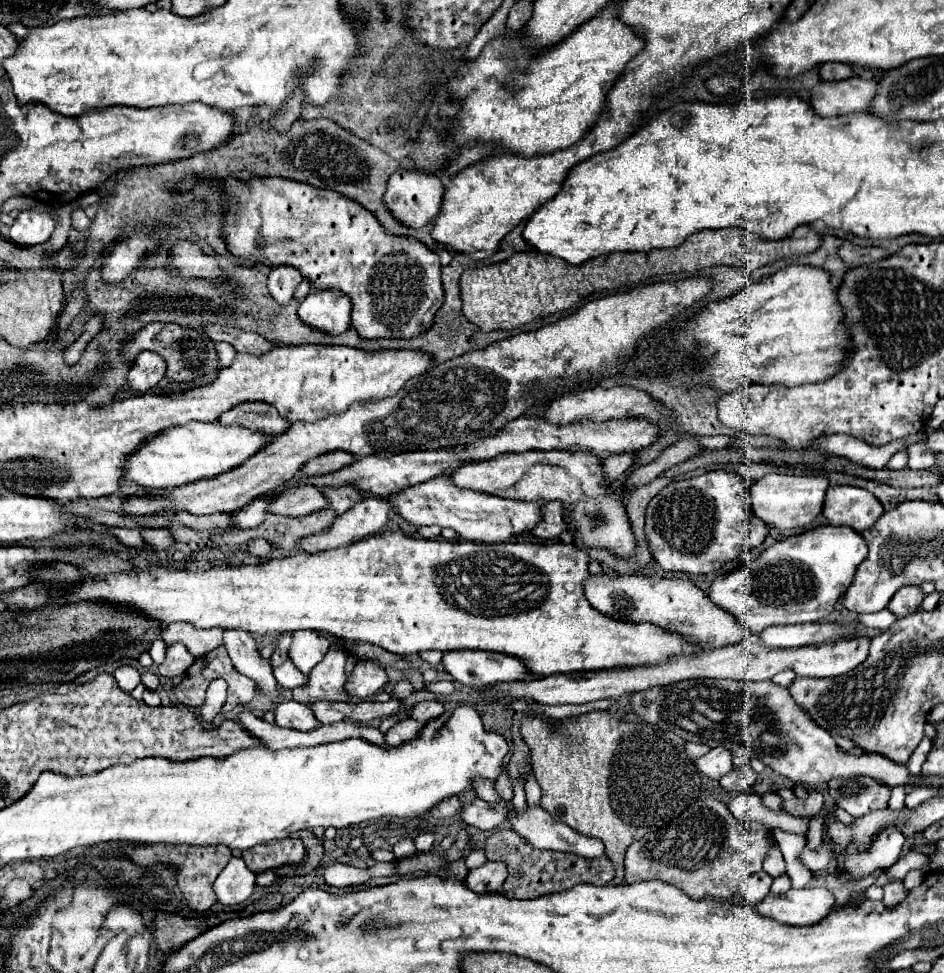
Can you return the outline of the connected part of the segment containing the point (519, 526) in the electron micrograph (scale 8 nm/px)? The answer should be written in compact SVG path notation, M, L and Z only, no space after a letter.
M438 476L424 484L416 484L398 494L392 494L390 500L394 504L394 510L414 526L436 524L440 528L456 530L456 534L460 534L464 540L488 542L488 544L510 542L510 538L530 532L536 526L536 522L540 522L540 514L544 516L544 502L510 500L486 492L462 490L456 488L444 476Z

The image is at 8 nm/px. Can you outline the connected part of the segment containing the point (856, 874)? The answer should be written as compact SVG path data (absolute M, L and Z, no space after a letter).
M888 826L876 842L870 844L868 850L860 854L850 854L844 860L844 872L840 874L844 880L856 880L862 878L878 868L888 868L896 864L896 860L902 854L906 836L902 834L900 826Z

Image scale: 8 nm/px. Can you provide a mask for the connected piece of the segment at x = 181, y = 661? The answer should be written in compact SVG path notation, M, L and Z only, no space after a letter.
M176 642L176 644L168 646L166 660L164 660L162 666L158 666L158 672L160 672L160 676L166 676L166 678L170 678L170 676L182 676L190 668L192 662L194 662L194 658L188 652L188 648L184 644Z

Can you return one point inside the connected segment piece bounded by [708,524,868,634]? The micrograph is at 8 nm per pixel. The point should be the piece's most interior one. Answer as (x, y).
(799, 579)

